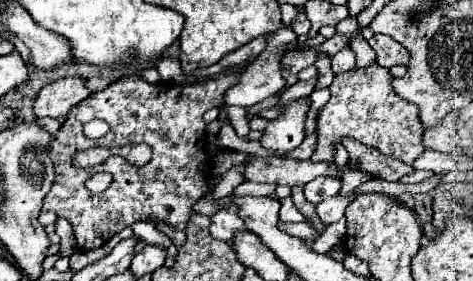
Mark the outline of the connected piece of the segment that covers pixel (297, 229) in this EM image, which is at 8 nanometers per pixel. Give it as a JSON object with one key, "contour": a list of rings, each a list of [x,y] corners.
{"contour":[[[278,221],[278,229],[284,231],[284,233],[290,233],[294,237],[300,237],[300,239],[304,239],[308,243],[318,239],[318,235],[314,235],[314,231],[310,231],[310,225],[306,225],[304,221],[302,223],[284,223],[284,221]]]}

